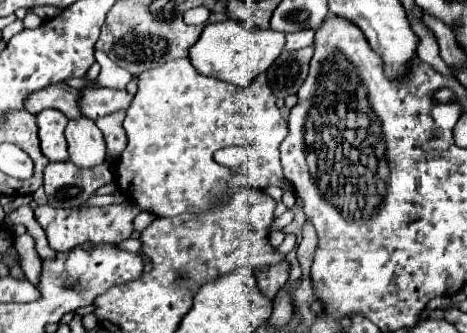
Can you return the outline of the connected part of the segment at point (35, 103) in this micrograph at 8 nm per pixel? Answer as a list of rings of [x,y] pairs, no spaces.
[[[57,83],[57,85],[49,85],[41,91],[35,91],[25,101],[25,107],[33,115],[51,107],[51,109],[57,109],[57,111],[65,113],[69,119],[79,119],[81,117],[79,99],[81,99],[81,89],[73,89],[65,83]]]

